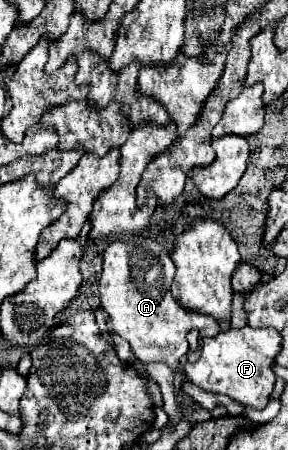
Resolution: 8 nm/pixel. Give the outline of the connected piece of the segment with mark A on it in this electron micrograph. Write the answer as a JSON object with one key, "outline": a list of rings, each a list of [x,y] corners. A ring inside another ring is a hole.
{"outline":[[[134,234],[128,240],[110,242],[102,256],[104,262],[98,290],[102,308],[108,314],[108,330],[128,340],[140,362],[164,362],[176,370],[180,358],[188,352],[186,334],[190,328],[198,328],[202,338],[220,332],[214,318],[186,310],[172,298],[170,284],[174,280],[176,266],[162,244]]]}

